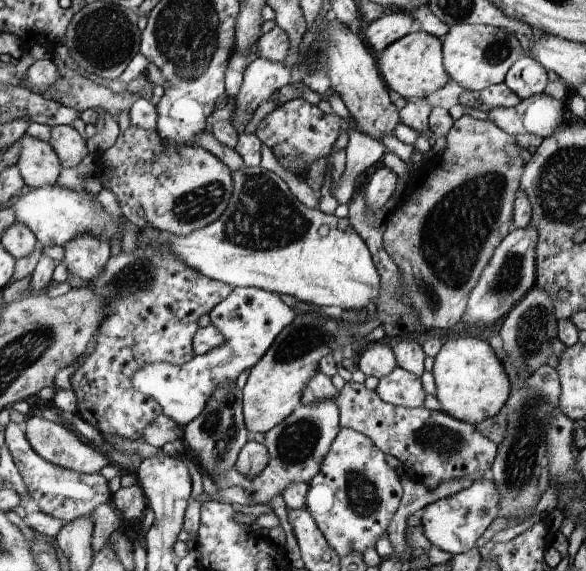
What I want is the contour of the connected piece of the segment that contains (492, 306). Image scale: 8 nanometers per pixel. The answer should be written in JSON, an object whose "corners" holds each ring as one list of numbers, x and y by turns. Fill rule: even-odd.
{"corners":[[532,222,521,229,511,230,510,234,499,244,491,261,483,268,477,285,469,294,466,310,460,322,466,328,470,326,491,326,502,316,509,313,536,285,535,248,537,232]]}

